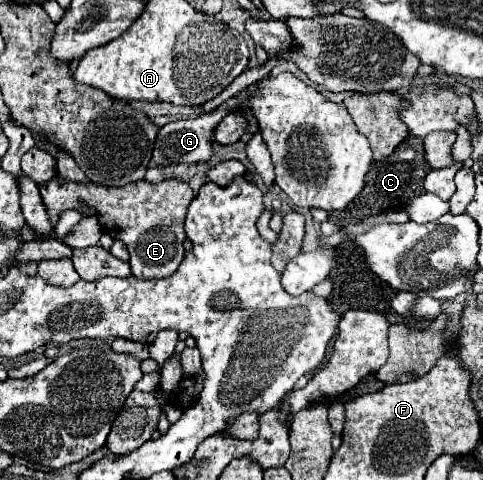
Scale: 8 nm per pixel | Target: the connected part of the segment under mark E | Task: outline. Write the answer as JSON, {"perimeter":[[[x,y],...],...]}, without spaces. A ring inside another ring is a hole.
{"perimeter":[[[52,178],[50,182],[40,186],[42,200],[48,208],[52,224],[56,224],[58,214],[66,208],[78,208],[80,202],[90,206],[90,212],[82,210],[84,214],[96,214],[104,232],[112,238],[120,238],[130,252],[130,266],[132,274],[140,280],[154,280],[172,276],[174,270],[184,260],[184,218],[186,210],[194,198],[192,188],[180,180],[162,180],[160,184],[152,184],[148,180],[132,182],[124,188],[104,188],[98,184],[76,184],[64,182],[60,178]]]}

